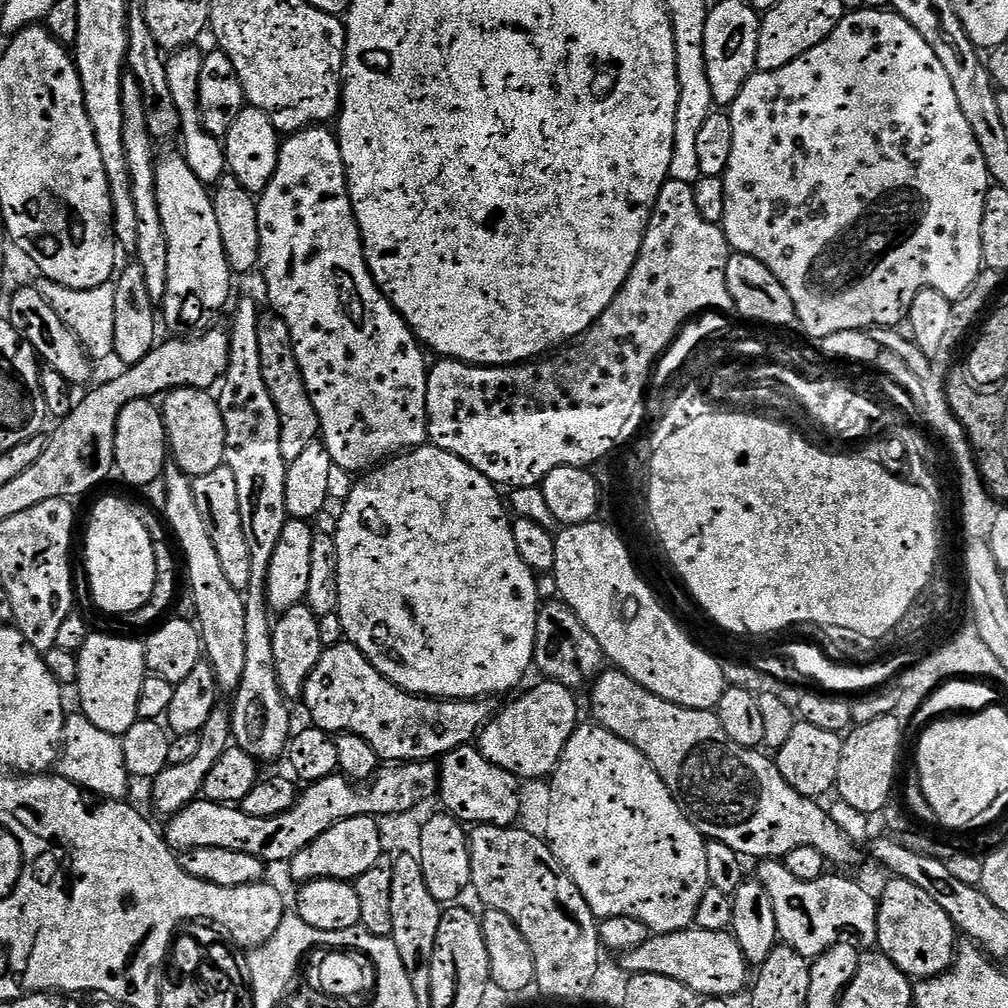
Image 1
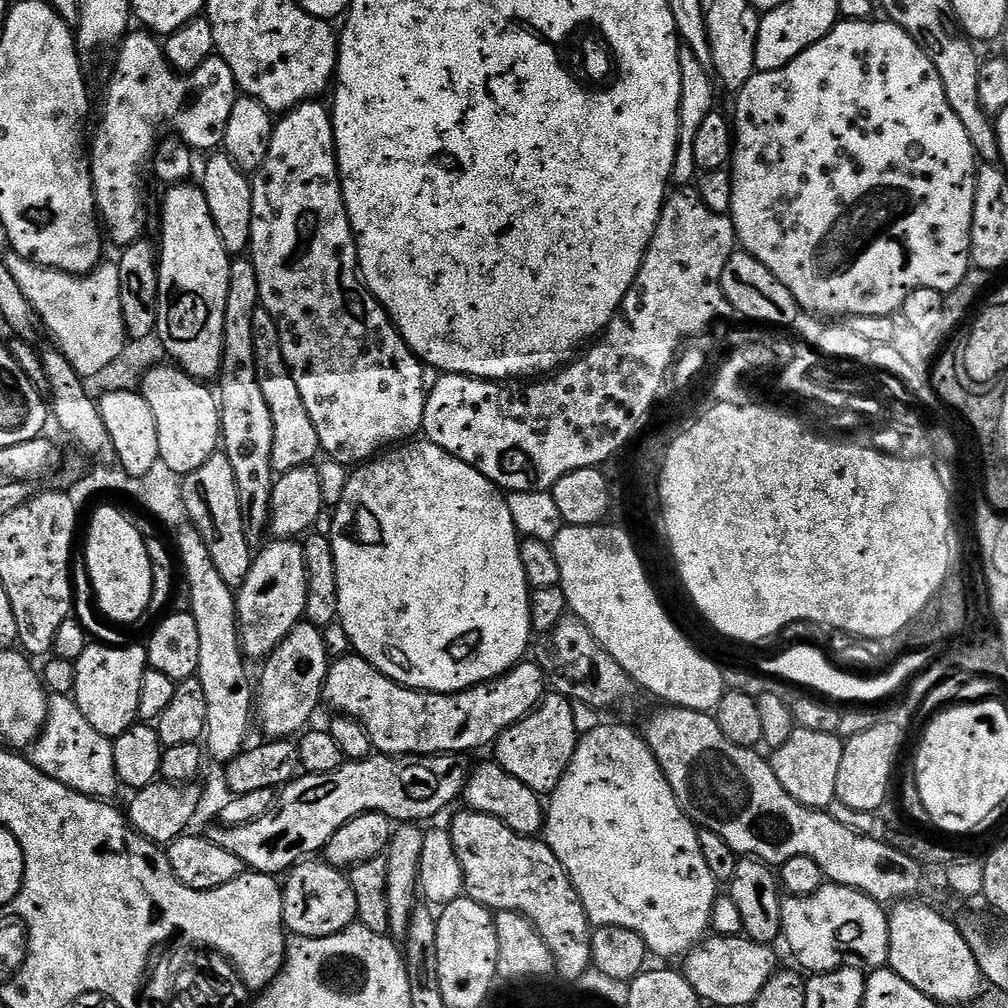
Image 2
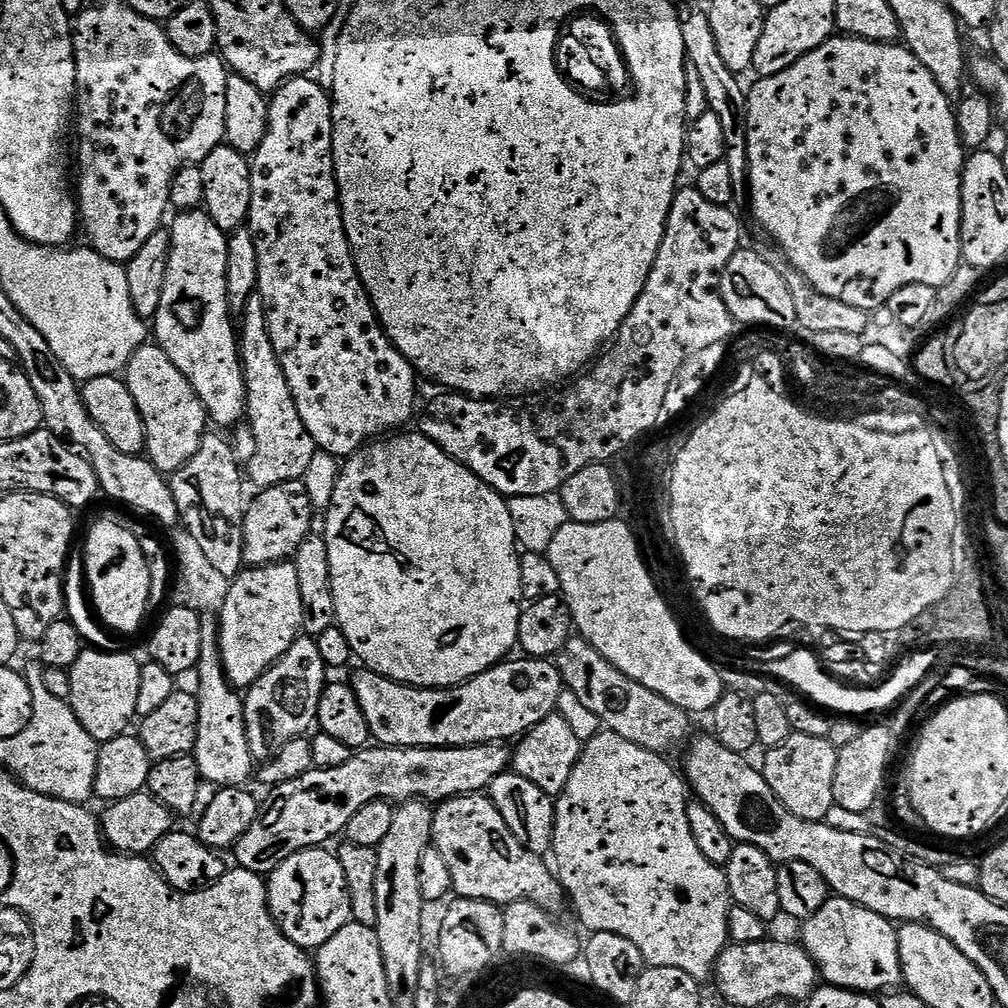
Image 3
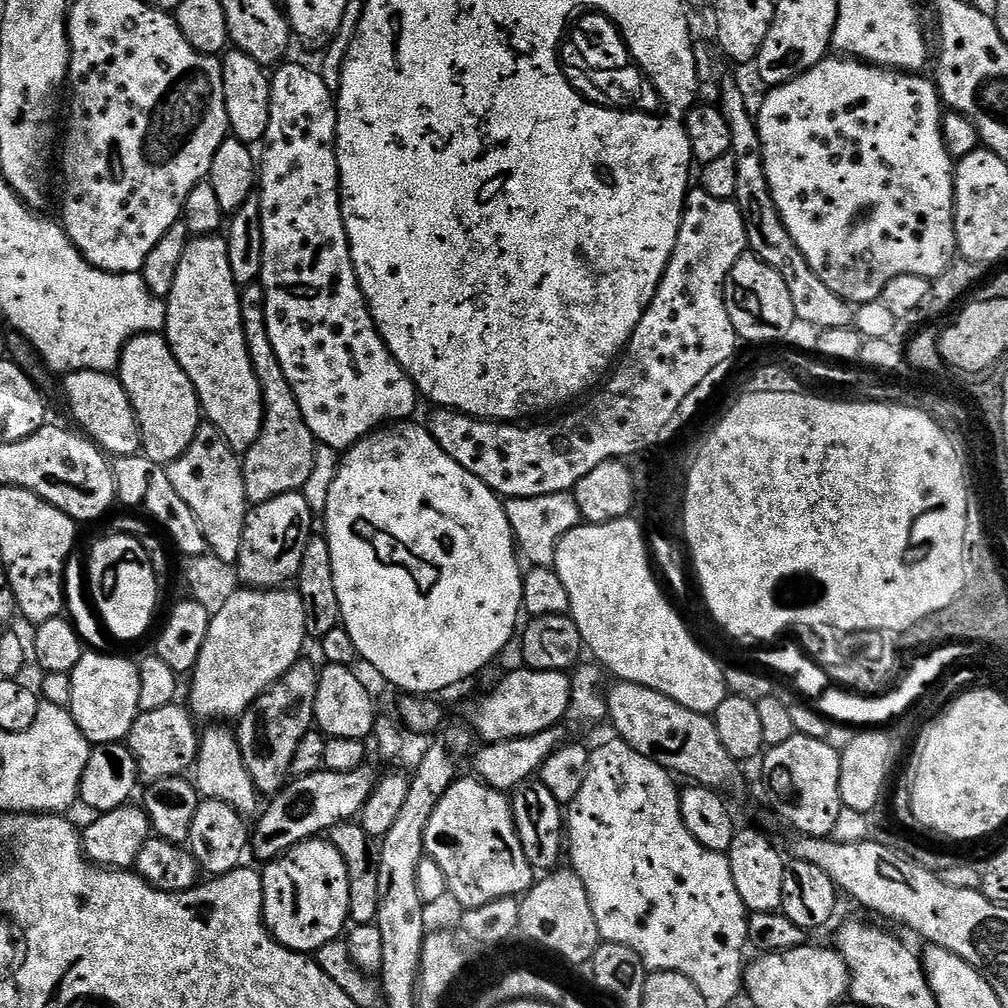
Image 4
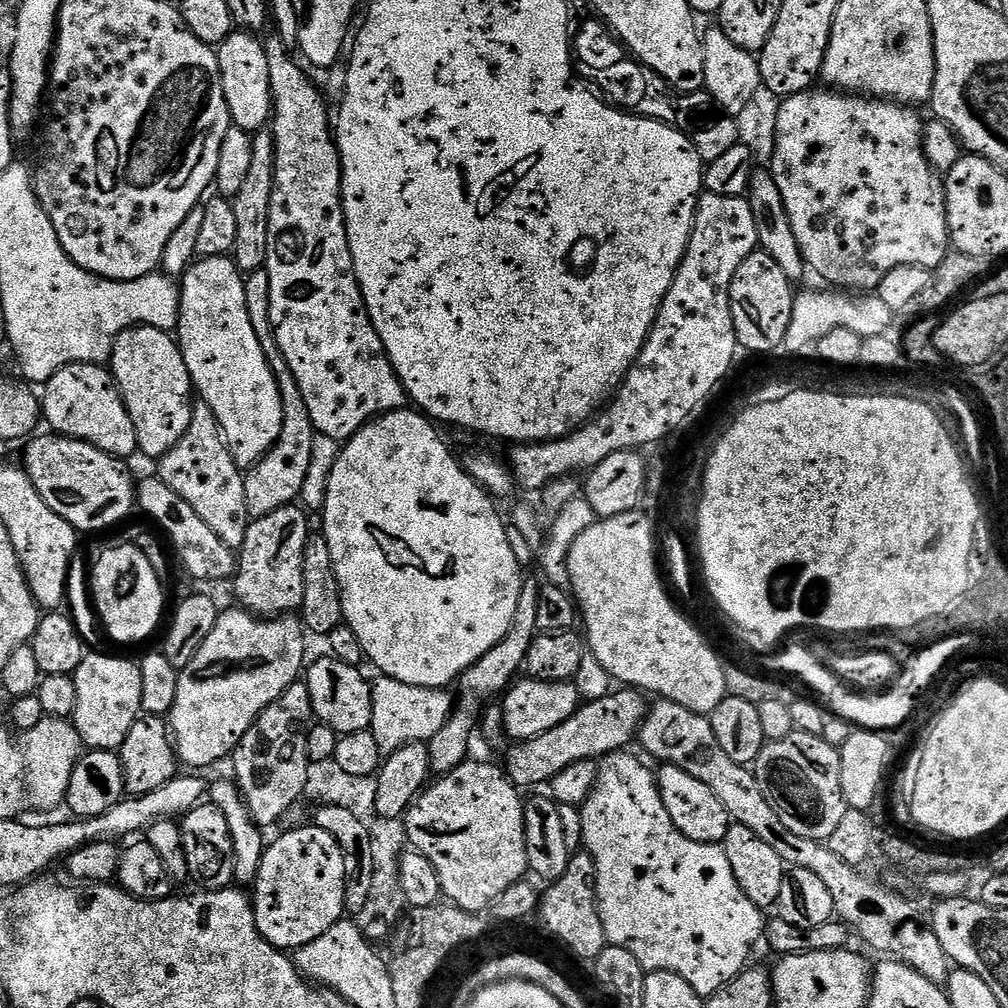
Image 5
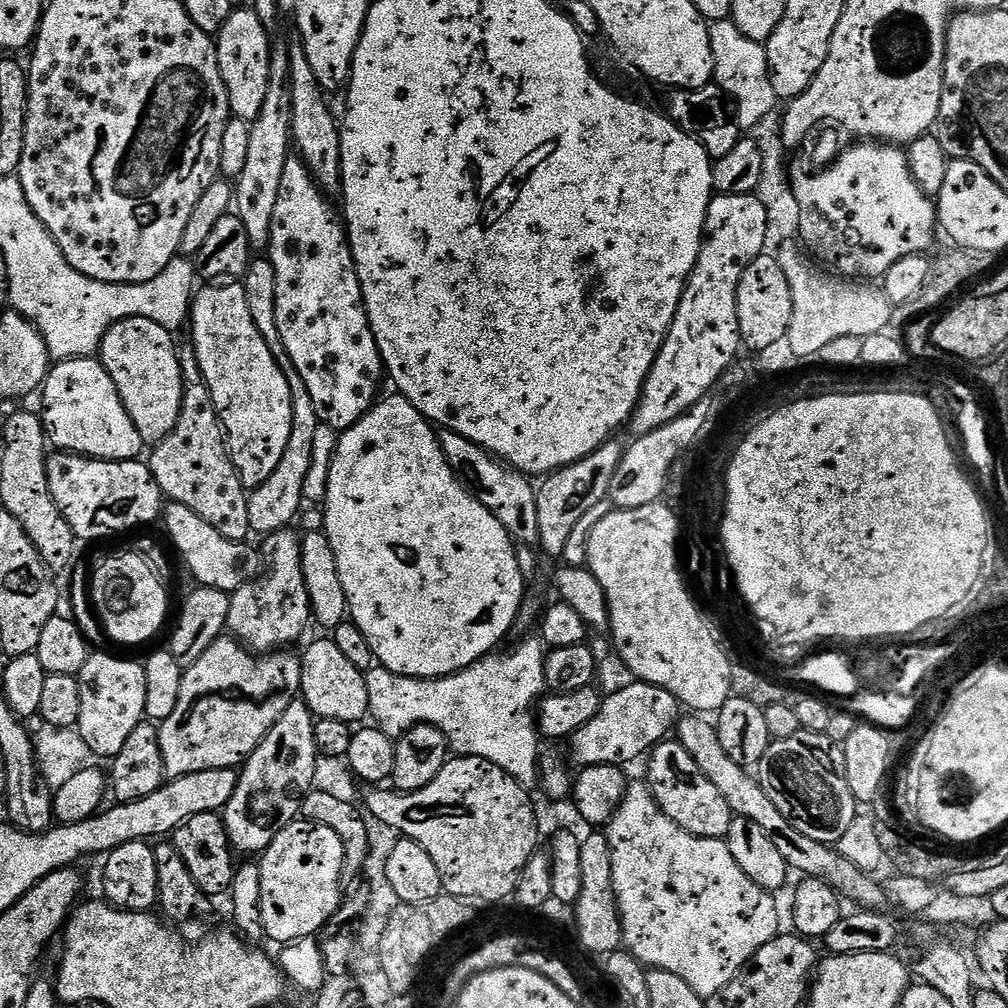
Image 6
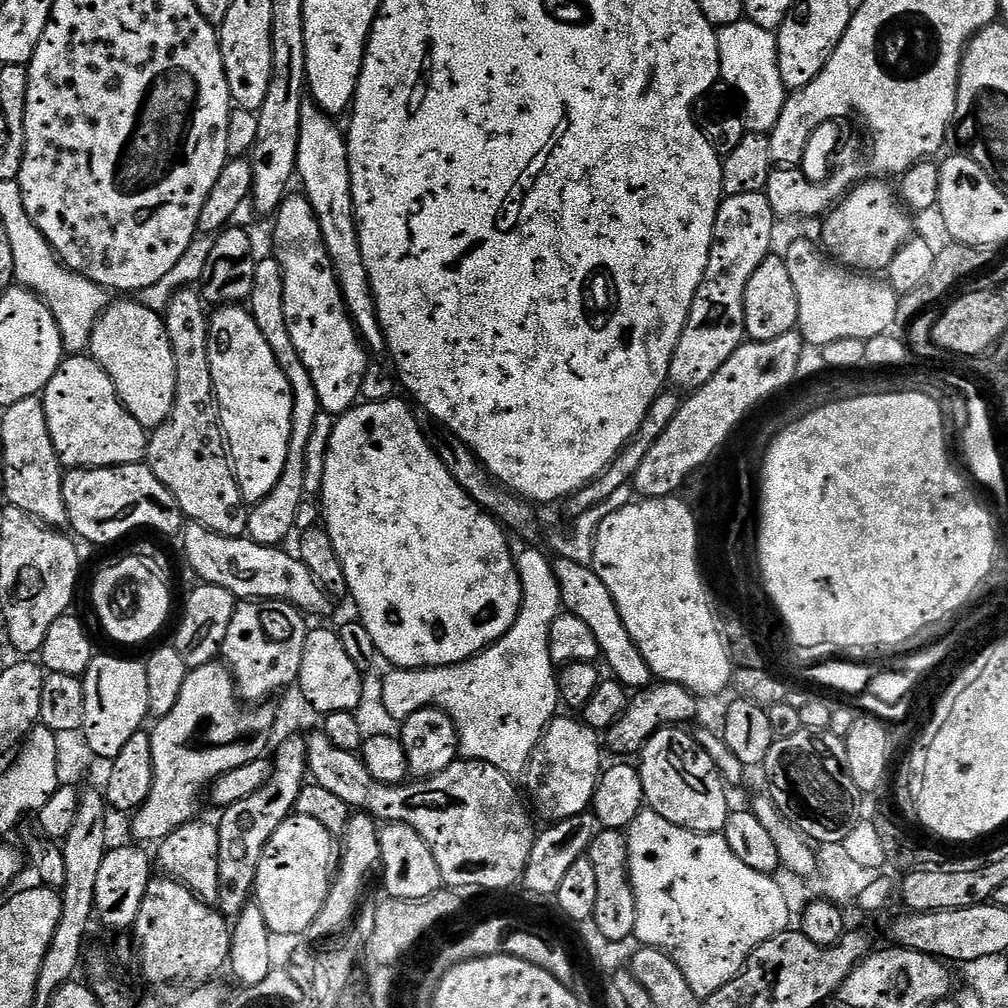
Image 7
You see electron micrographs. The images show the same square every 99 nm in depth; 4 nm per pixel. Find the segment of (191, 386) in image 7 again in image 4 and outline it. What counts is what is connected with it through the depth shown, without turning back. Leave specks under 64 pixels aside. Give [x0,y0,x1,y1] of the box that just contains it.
[167,422,250,565]

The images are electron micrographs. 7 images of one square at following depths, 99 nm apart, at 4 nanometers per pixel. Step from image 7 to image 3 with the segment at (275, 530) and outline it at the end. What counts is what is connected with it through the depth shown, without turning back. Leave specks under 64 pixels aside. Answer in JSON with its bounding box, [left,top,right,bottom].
[238,315,318,490]

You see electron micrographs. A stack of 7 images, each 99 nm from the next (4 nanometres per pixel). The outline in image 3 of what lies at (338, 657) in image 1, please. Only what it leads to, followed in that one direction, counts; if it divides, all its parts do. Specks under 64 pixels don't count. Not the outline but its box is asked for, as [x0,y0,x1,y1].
[350,659,566,748]

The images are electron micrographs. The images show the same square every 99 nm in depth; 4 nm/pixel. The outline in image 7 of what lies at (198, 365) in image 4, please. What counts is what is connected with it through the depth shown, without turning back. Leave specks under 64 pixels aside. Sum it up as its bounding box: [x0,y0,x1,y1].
[207,302,292,506]

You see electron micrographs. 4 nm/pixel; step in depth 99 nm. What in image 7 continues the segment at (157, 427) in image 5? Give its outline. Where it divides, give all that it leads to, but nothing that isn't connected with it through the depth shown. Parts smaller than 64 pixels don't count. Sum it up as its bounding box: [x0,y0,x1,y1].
[90,298,176,430]

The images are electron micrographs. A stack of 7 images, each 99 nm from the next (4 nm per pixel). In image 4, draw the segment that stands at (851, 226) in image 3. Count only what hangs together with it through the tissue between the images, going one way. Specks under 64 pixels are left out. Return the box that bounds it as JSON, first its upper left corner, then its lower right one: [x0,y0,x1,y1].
[758,58,957,306]

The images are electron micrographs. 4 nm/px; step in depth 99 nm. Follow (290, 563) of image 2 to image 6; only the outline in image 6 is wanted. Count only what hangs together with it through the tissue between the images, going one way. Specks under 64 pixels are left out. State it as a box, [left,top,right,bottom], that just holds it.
[159,638,301,778]

